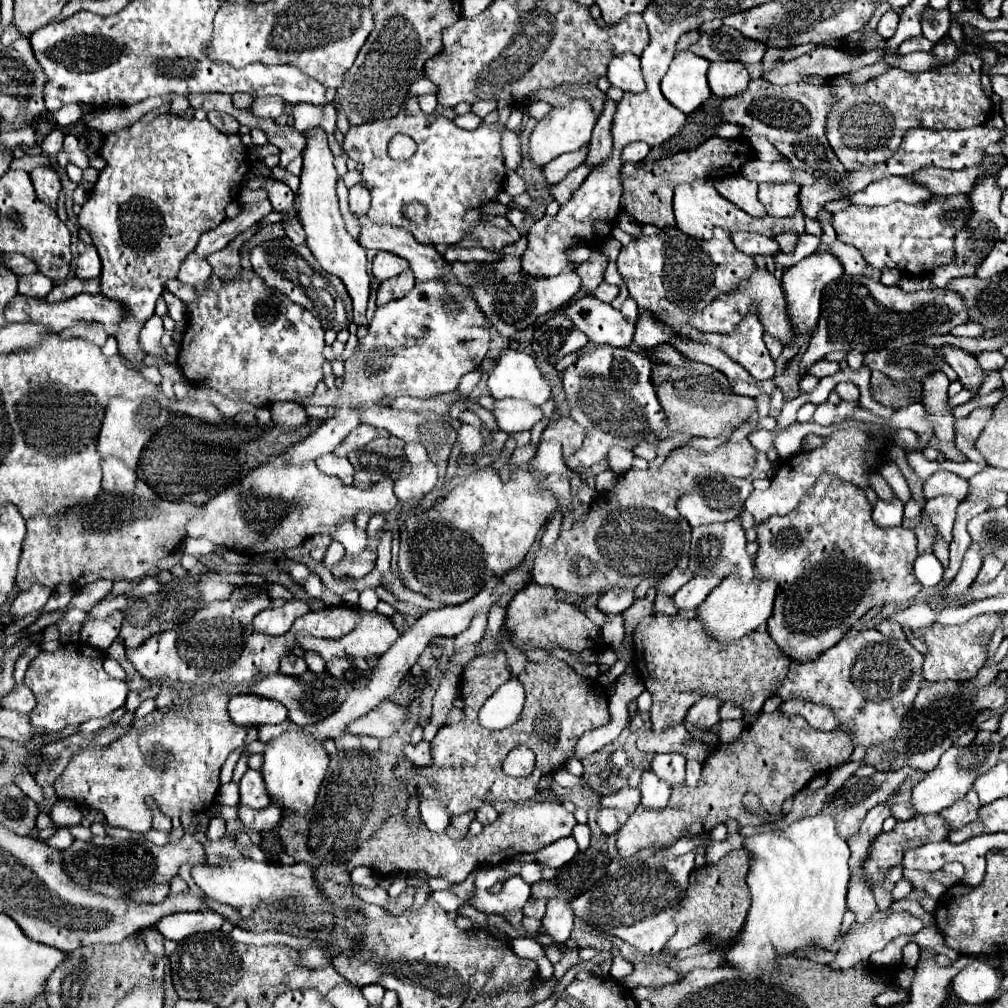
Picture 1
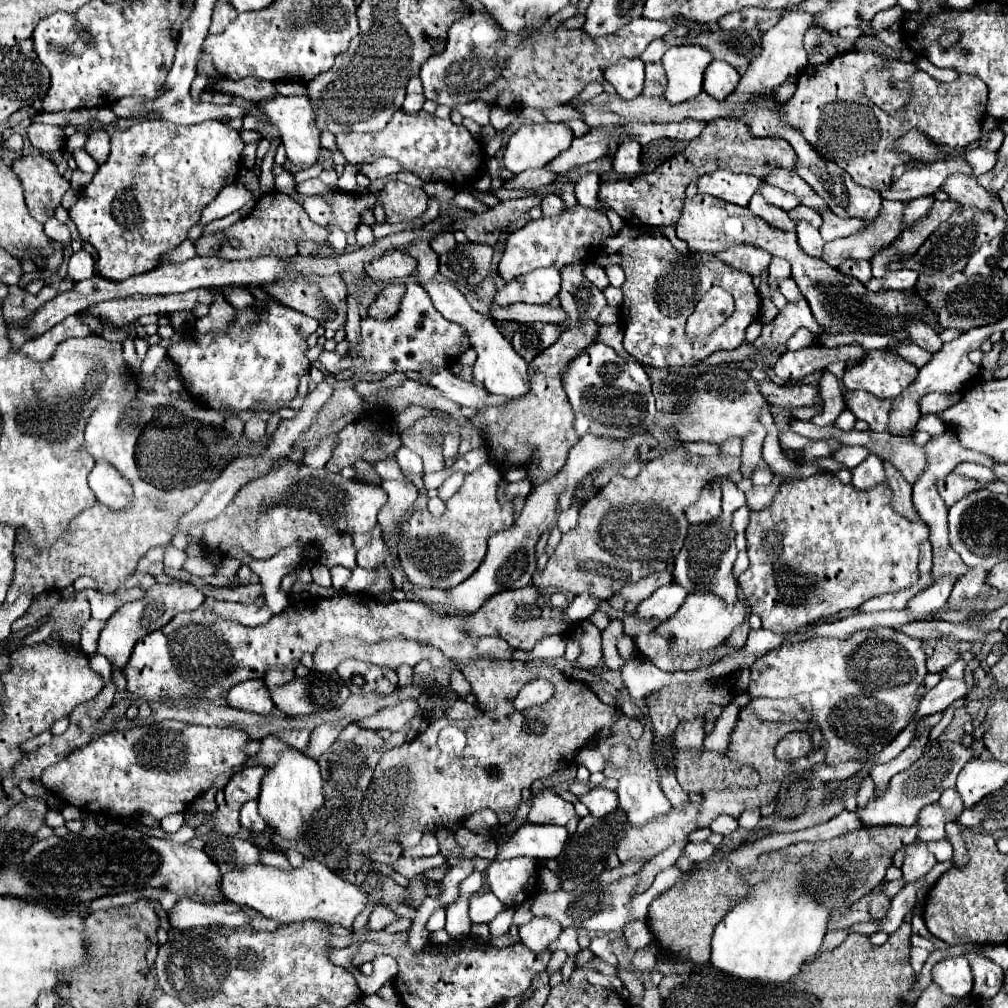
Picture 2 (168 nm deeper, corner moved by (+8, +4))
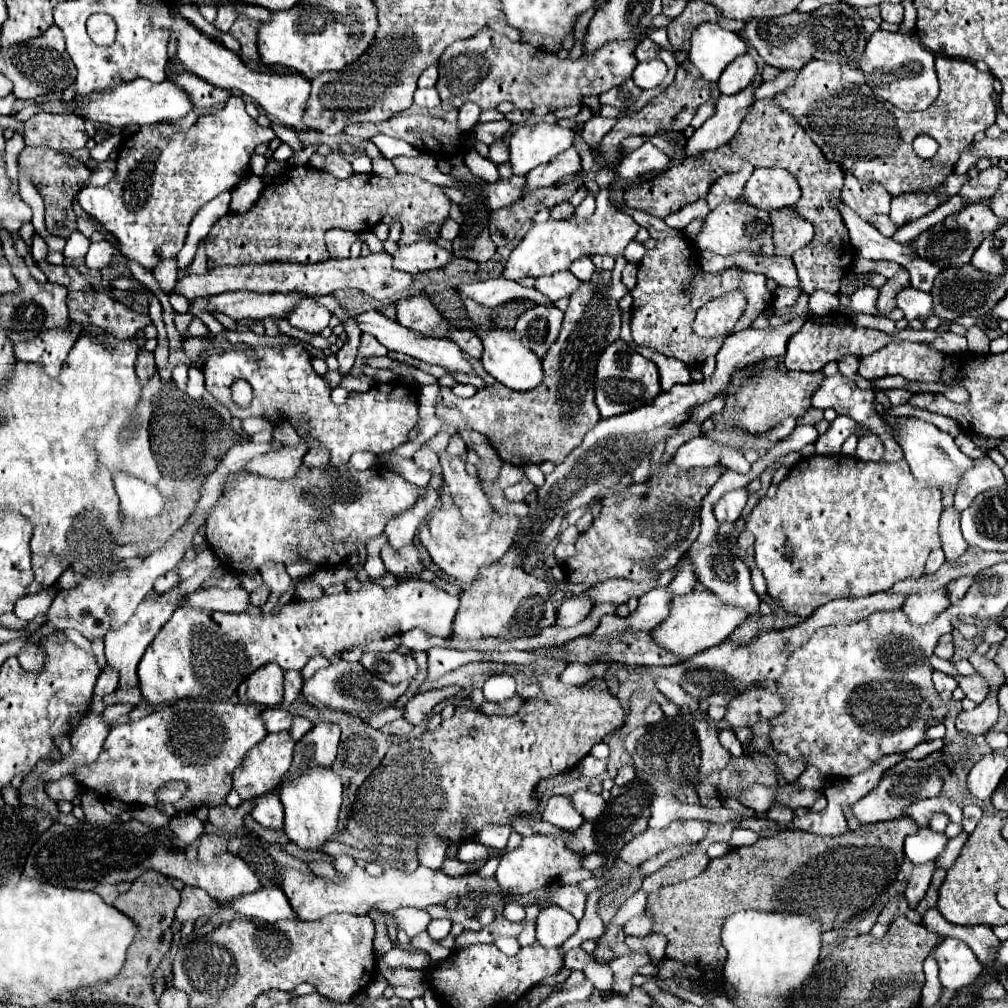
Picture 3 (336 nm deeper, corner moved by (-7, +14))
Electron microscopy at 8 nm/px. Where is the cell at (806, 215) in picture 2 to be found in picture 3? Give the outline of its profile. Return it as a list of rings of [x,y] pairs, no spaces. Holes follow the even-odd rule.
[[[759,99],[749,109],[749,115],[743,119],[735,137],[711,151],[701,153],[699,157],[687,157],[683,163],[673,165],[661,175],[631,183],[625,189],[625,203],[633,209],[643,209],[655,217],[667,217],[685,205],[695,203],[699,197],[707,195],[709,185],[717,181],[721,175],[731,173],[741,167],[743,161],[753,163],[753,167],[781,167],[793,173],[803,191],[801,199],[793,205],[795,211],[813,223],[815,237],[813,241],[797,251],[792,260],[797,267],[797,275],[801,281],[801,289],[805,293],[813,293],[815,289],[825,289],[831,293],[839,291],[839,281],[845,277],[847,269],[853,265],[855,249],[851,249],[851,241],[847,237],[847,229],[843,229],[843,219],[839,211],[829,203],[829,197],[839,197],[843,187],[843,171],[839,165],[827,161],[821,149],[811,141],[807,131],[783,111],[775,99]]]

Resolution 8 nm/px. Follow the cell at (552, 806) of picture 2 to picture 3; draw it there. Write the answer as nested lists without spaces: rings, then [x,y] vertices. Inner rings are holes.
[[[589,789],[575,791],[571,795],[571,803],[583,815],[583,819],[587,819],[587,821],[595,821],[599,817],[599,813],[603,811],[603,805],[605,805],[603,797],[591,793]]]

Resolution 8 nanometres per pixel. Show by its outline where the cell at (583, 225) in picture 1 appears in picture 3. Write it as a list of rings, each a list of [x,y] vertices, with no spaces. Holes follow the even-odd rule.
[[[601,186],[599,195],[595,197],[596,209],[589,217],[569,217],[569,219],[547,219],[545,223],[535,223],[523,241],[513,249],[505,269],[505,279],[519,279],[519,277],[541,277],[551,275],[555,271],[569,269],[569,265],[579,257],[591,257],[591,255],[619,255],[627,247],[629,241],[633,241],[635,233],[639,231],[639,225],[627,215],[615,209],[609,203],[609,186]]]

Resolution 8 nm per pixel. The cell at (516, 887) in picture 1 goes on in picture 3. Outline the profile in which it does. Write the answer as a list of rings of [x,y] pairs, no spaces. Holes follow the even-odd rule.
[[[531,835],[531,837],[523,837],[523,843],[515,851],[509,851],[501,857],[495,879],[507,893],[525,895],[553,883],[559,877],[559,873],[577,867],[581,867],[581,855],[569,851],[563,837]]]

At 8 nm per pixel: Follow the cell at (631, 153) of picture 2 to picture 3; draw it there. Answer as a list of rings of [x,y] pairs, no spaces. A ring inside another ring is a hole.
[[[647,139],[639,149],[623,157],[617,173],[627,181],[637,181],[643,175],[665,171],[667,165],[669,165],[669,157]]]

